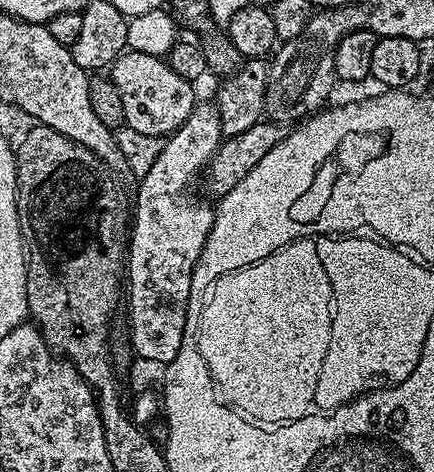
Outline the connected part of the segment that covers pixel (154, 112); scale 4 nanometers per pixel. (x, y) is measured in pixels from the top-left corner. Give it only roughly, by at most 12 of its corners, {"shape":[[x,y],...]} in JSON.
{"shape":[[126,51],[111,76],[125,125],[166,138],[191,115],[194,82]]}

